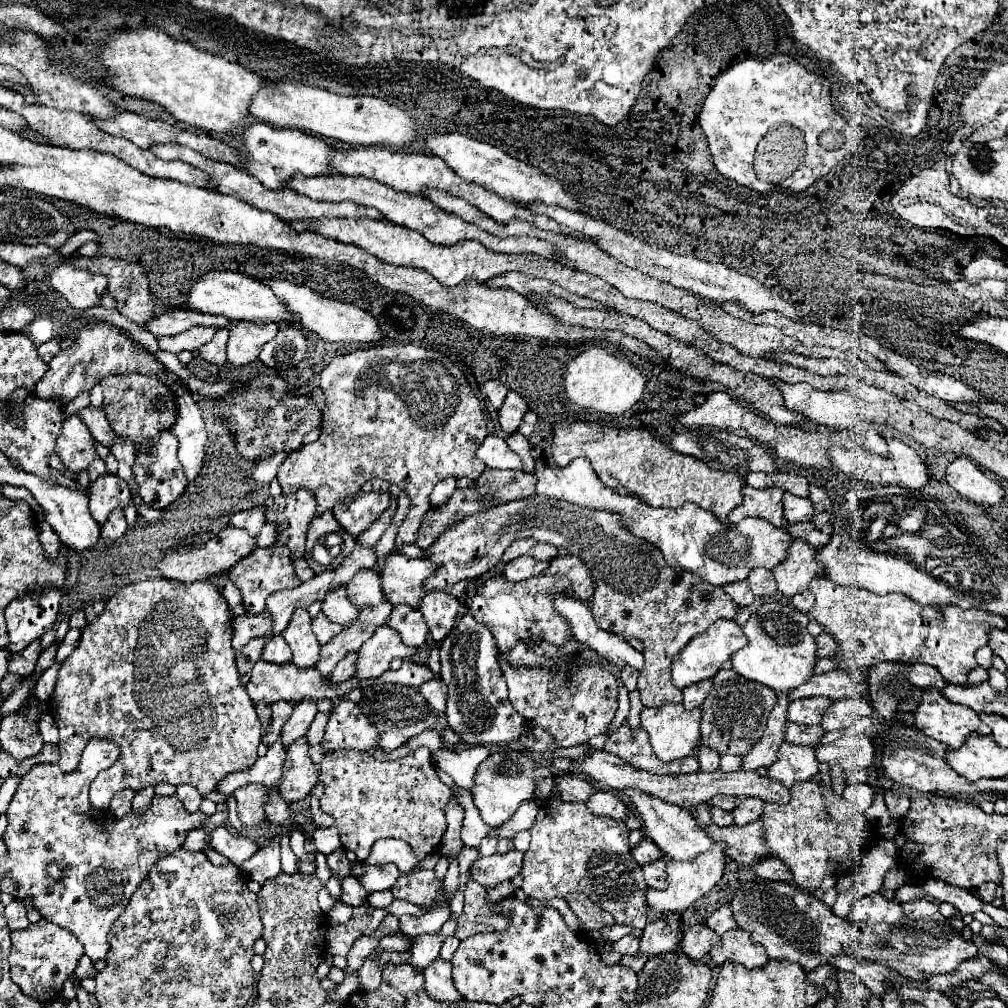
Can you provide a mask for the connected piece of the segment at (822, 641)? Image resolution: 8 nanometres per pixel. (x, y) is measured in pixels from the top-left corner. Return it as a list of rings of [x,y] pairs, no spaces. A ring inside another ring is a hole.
[[[823,632],[821,636],[815,638],[815,642],[817,642],[817,658],[833,658],[835,656],[837,644],[829,634]]]

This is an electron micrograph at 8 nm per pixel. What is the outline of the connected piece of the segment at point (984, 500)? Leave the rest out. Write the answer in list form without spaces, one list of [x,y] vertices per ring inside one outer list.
[[[961,456],[947,466],[947,482],[963,498],[969,498],[975,504],[995,506],[1003,500],[1003,488],[985,476],[969,458]]]

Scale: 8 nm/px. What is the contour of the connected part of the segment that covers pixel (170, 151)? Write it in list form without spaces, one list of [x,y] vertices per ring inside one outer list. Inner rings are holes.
[[[161,144],[161,146],[153,146],[151,148],[153,154],[157,154],[161,160],[183,160],[191,166],[197,166],[201,168],[203,172],[207,172],[215,182],[217,182],[217,192],[219,194],[225,194],[225,196],[235,196],[263,212],[271,212],[279,218],[283,218],[285,222],[303,222],[303,220],[317,220],[317,218],[371,218],[371,220],[383,220],[383,216],[373,210],[373,208],[365,208],[365,206],[357,206],[353,202],[315,202],[311,198],[303,198],[303,194],[295,194],[293,190],[267,190],[257,178],[251,178],[247,174],[245,168],[241,166],[233,166],[233,164],[227,164],[227,162],[215,162],[215,160],[209,160],[205,158],[203,154],[191,150],[191,148],[185,148],[185,146],[179,146],[179,144]]]

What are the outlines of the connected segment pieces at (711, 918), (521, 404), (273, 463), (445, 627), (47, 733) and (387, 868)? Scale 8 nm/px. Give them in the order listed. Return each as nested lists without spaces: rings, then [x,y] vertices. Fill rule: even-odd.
[[[721,906],[721,908],[717,908],[713,914],[709,914],[709,916],[705,918],[705,926],[711,928],[711,930],[715,930],[719,936],[725,934],[727,930],[737,928],[737,924],[735,924],[735,920],[733,920],[733,916],[731,916],[731,908],[729,908],[729,906]]]
[[[509,392],[501,410],[499,410],[499,424],[505,434],[517,432],[519,424],[523,422],[523,414],[527,414],[527,404],[517,392]]]
[[[273,454],[271,458],[267,460],[261,460],[257,466],[255,466],[255,484],[257,486],[265,486],[265,484],[271,484],[275,480],[275,474],[277,474],[277,468],[281,466],[281,462],[287,458],[287,454]]]
[[[427,592],[419,610],[423,612],[423,616],[429,620],[431,624],[431,636],[433,640],[443,640],[447,636],[447,632],[453,628],[455,624],[455,616],[457,616],[457,598],[449,596],[447,592]]]
[[[49,710],[41,712],[39,722],[37,722],[37,730],[39,730],[39,736],[43,738],[43,742],[51,742],[51,744],[59,742],[59,732],[57,732],[55,720],[49,716]]]
[[[359,862],[359,864],[363,868],[363,874],[357,878],[367,892],[387,890],[399,878],[399,870],[395,864],[383,864],[383,866],[367,866],[367,862]]]

